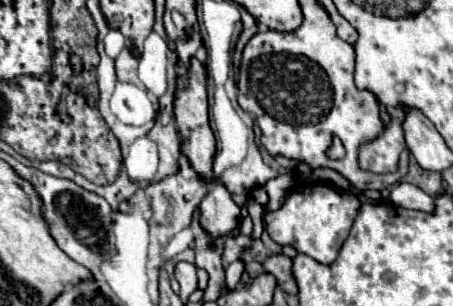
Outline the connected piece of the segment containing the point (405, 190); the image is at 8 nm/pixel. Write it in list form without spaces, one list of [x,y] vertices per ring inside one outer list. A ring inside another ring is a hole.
[[[399,182],[393,192],[391,192],[391,202],[399,208],[407,208],[407,210],[421,210],[427,214],[433,214],[435,210],[435,202],[429,194],[425,194],[421,188],[407,184],[407,182]]]

